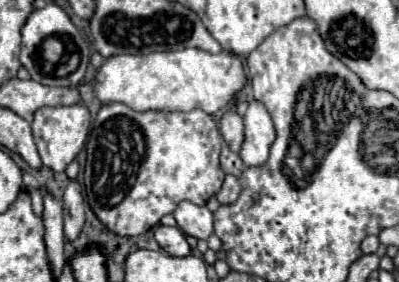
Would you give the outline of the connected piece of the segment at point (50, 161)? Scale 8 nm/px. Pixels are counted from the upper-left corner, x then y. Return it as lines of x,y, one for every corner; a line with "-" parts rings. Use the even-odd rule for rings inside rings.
70,105
70,107
42,107
36,111
32,121
34,141
40,153
40,159
52,171
64,171
70,161
82,149
90,131
90,113
84,105

